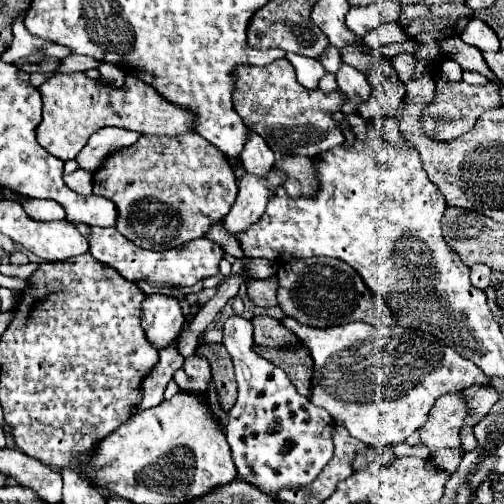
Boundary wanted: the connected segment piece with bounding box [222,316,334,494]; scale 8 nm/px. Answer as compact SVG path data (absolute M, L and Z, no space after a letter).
M230 316L224 324L222 344L232 356L238 380L238 400L228 412L224 434L240 476L268 494L284 486L302 488L310 484L332 458L332 418L326 410L298 394L284 370L264 360L254 350L250 320Z

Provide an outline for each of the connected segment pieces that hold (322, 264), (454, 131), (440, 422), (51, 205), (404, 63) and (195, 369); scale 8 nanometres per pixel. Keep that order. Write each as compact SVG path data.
M338 258L284 262L278 270L278 306L284 316L296 318L296 322L304 322L304 326L342 326L356 320L394 324L386 302L374 296L356 270Z
M436 80L436 98L424 110L422 126L426 134L434 140L454 140L466 134L486 110L496 106L500 106L500 96L498 96L498 86L494 86L492 82L488 82L486 86L470 86L466 82L448 84L444 80Z
M460 392L444 394L432 406L428 422L420 428L420 440L430 452L460 446L460 426L468 418L468 404Z
M26 200L22 202L24 210L28 212L28 216L32 216L34 220L64 220L64 210L58 202L52 200Z
M398 54L392 58L392 64L398 72L398 78L406 84L406 80L412 76L412 70L416 70L416 62L412 54Z
M200 354L188 356L182 364L182 368L176 370L176 374L174 374L176 384L188 392L206 392L208 378L210 378L210 366L208 366L206 358L200 358Z

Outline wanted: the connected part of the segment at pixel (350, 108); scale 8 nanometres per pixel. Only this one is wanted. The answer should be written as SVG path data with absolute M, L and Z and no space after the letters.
M346 62L340 64L340 70L336 72L336 82L338 82L338 90L348 96L348 100L342 106L344 114L356 112L356 104L368 100L370 96L370 82L366 80L366 76L354 66L348 66Z

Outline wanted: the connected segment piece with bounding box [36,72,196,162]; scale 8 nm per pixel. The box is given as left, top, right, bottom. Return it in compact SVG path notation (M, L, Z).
M84 72L72 74L56 74L46 80L40 88L44 114L42 122L36 130L36 138L40 145L50 154L61 160L73 160L76 152L85 146L88 138L104 126L120 126L128 130L136 130L140 134L154 134L154 136L176 136L184 132L194 132L196 124L188 110L180 110L180 106L172 106L172 102L164 102L152 86L140 82L140 78L126 74L124 86L120 90L110 86L100 86L94 78L88 78Z

